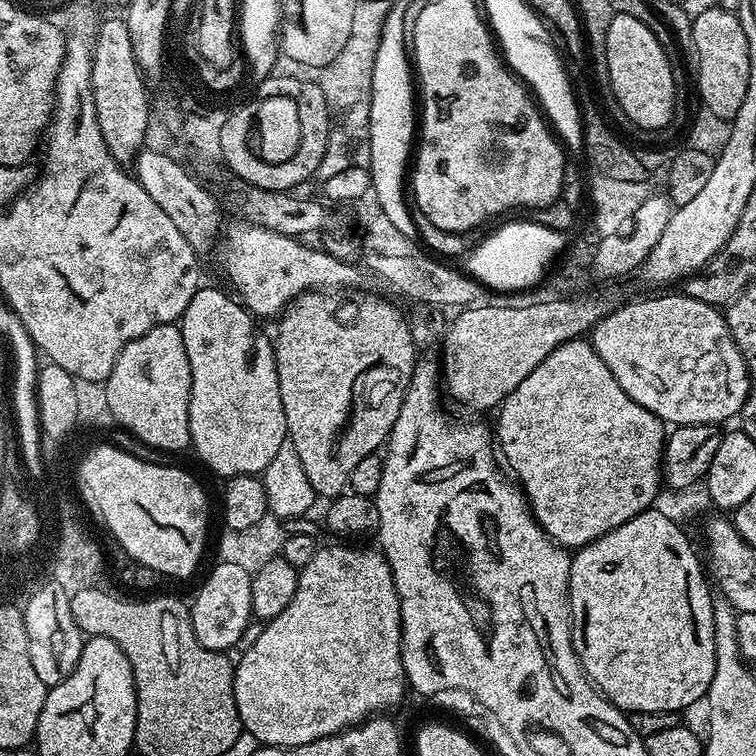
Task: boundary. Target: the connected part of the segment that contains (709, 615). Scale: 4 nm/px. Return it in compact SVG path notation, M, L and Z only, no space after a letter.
M649 510L640 512L630 522L622 522L614 530L602 534L585 548L575 549L570 566L568 579L568 611L572 614L572 645L576 648L576 657L580 659L588 679L603 692L604 697L614 707L625 714L633 712L675 712L683 713L684 708L692 702L707 697L708 687L715 672L715 642L714 642L714 614L712 613L713 593L708 592L710 580L706 575L705 565L696 557L688 536L679 523L669 520L665 515Z

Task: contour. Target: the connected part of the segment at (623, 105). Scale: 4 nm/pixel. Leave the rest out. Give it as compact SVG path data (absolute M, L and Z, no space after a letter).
M630 14L616 15L610 22L610 31L606 33L606 58L602 64L603 67L608 67L608 84L612 87L612 96L630 123L637 124L640 128L667 129L671 125L677 86L669 57L651 33L649 26L638 18L632 18Z

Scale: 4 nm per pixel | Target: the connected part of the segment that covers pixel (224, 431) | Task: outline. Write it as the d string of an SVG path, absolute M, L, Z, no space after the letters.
M201 288L190 298L190 306L186 306L183 316L178 321L178 327L182 334L182 342L186 346L186 358L190 358L190 374L192 375L192 389L190 390L190 406L188 407L188 421L190 422L190 434L192 435L191 447L196 448L200 455L200 460L212 472L217 472L223 478L233 476L255 476L263 473L266 466L270 466L270 458L278 454L278 446L287 437L286 414L282 410L282 394L278 390L278 370L276 369L276 350L271 339L268 340L260 333L257 321L251 312L244 307L239 299L227 296L224 292L219 292L216 288Z

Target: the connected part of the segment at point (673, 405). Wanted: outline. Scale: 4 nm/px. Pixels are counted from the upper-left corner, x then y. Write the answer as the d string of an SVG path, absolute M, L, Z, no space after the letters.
M677 294L677 296L652 296L649 300L636 300L633 304L622 305L621 308L619 305L602 322L598 322L598 326L592 328L590 343L592 349L602 358L602 362L606 362L606 366L610 366L610 374L614 374L618 386L622 386L622 390L626 390L626 394L630 394L630 398L634 398L634 402L638 402L638 406L650 410L659 420L665 421L669 425L714 424L720 426L723 425L723 420L728 420L731 416L732 419L739 417L744 410L745 402L748 401L750 381L744 355L738 350L738 346L730 334L725 313L715 304L698 302L698 298Z

